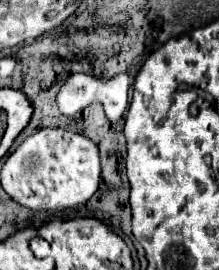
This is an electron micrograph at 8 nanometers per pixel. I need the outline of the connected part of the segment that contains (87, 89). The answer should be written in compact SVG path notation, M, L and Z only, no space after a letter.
M72 73L58 91L58 111L78 113L80 107L100 103L110 109L110 121L118 121L128 105L128 87L132 81L134 77L130 73L120 73L108 81L90 73Z

